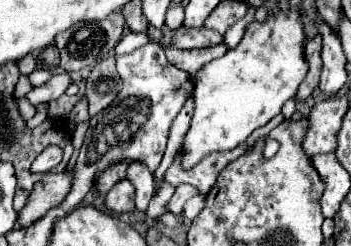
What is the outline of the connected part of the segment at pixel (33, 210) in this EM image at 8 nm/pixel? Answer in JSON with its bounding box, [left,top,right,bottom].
[19,170,73,226]

